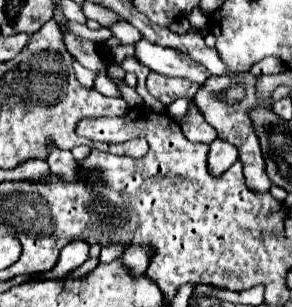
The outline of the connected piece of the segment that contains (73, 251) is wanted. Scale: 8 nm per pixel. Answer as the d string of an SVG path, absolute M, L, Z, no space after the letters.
M74 240L72 244L64 246L58 264L50 270L40 274L40 278L64 278L70 270L82 266L88 260L88 252L90 252L90 244L84 240Z

